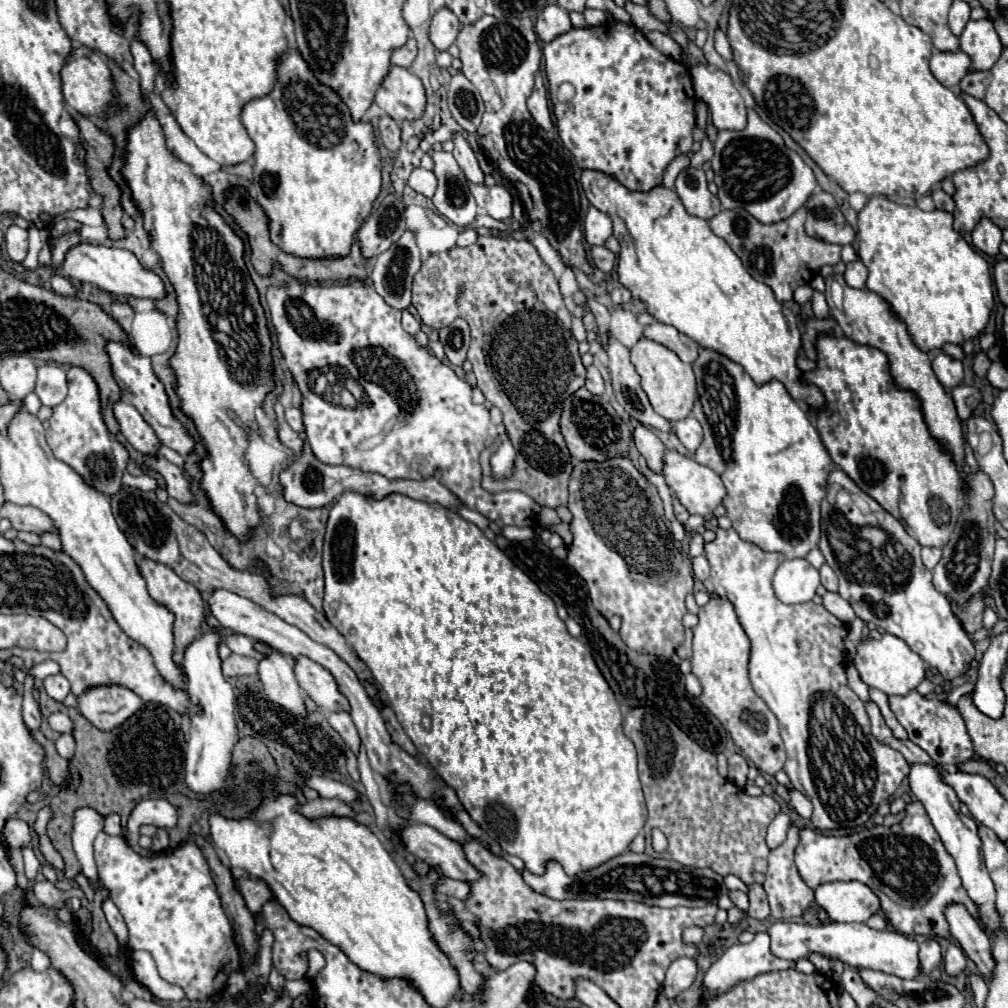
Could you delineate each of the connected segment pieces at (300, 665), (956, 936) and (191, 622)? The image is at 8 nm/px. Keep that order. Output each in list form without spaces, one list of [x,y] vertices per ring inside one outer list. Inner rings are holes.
[[[295,656],[295,680],[301,690],[307,692],[307,696],[327,712],[339,712],[347,710],[349,704],[343,694],[339,694],[337,684],[333,676],[313,660],[305,656]]]
[[[949,904],[943,914],[949,922],[951,938],[959,942],[963,952],[977,964],[977,970],[983,972],[983,976],[991,976],[991,952],[987,952],[989,940],[983,932],[979,932],[977,920],[963,904]]]
[[[141,560],[139,562],[139,568],[143,572],[143,578],[147,580],[147,588],[151,592],[151,596],[155,600],[159,600],[161,604],[167,604],[167,608],[171,608],[175,612],[175,662],[181,664],[181,656],[183,656],[183,648],[199,638],[201,634],[201,622],[203,622],[203,616],[205,616],[205,606],[203,606],[203,600],[201,600],[201,594],[197,592],[195,586],[179,580],[179,576],[175,576],[175,572],[171,572],[171,568],[163,566],[163,564],[155,564],[153,560]]]

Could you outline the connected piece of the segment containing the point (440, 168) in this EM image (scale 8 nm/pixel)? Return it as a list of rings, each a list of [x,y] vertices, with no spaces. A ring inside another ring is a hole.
[[[437,152],[435,158],[435,176],[439,180],[433,204],[441,216],[457,226],[469,226],[477,216],[477,204],[473,194],[467,190],[467,180],[459,166],[455,164],[453,154]]]

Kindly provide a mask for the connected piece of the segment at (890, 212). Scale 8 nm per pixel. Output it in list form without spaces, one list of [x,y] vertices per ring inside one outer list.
[[[871,196],[869,202],[865,204],[865,208],[859,212],[857,216],[857,234],[859,234],[859,258],[863,260],[863,264],[867,266],[869,270],[869,278],[867,278],[867,290],[875,292],[877,296],[881,296],[889,306],[891,306],[891,312],[897,316],[897,320],[901,320],[905,326],[907,326],[907,332],[911,336],[911,340],[923,350],[923,352],[929,352],[933,348],[941,348],[945,342],[953,342],[953,344],[963,344],[965,340],[971,340],[975,336],[979,336],[985,328],[985,324],[989,322],[989,314],[993,310],[993,280],[991,276],[991,270],[988,262],[985,262],[985,258],[975,252],[967,242],[965,238],[953,230],[953,214],[945,212],[945,210],[933,210],[933,212],[923,212],[919,210],[917,206],[903,206],[903,204],[897,204],[889,198],[883,198],[883,196]]]

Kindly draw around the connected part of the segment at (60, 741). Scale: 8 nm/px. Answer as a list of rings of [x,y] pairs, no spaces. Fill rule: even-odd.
[[[61,734],[57,740],[55,740],[55,748],[59,752],[59,756],[71,760],[73,754],[75,754],[75,740],[71,734]]]

